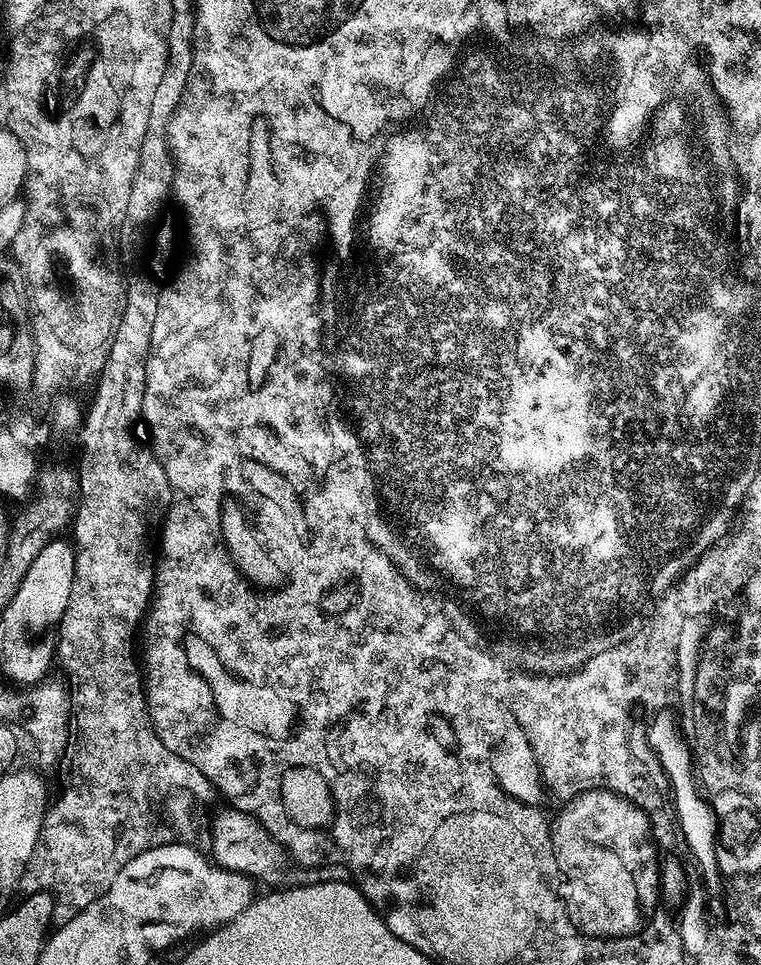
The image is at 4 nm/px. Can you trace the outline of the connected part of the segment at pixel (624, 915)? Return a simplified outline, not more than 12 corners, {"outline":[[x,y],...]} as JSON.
{"outline":[[571,804],[556,856],[572,920],[620,936],[656,900],[636,808]]}

